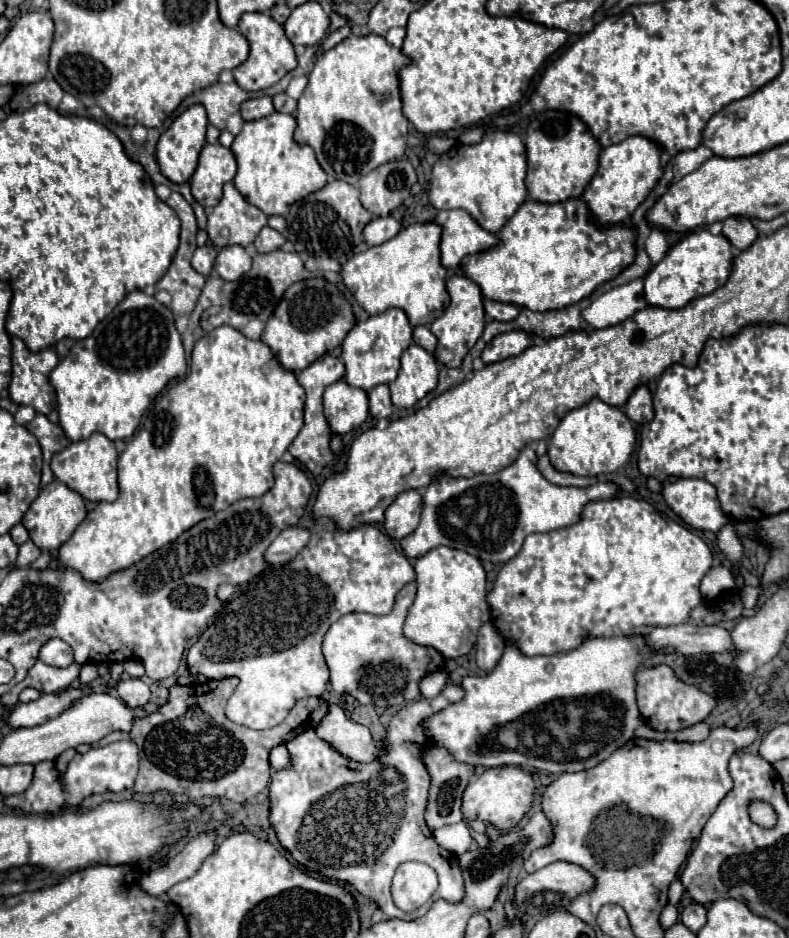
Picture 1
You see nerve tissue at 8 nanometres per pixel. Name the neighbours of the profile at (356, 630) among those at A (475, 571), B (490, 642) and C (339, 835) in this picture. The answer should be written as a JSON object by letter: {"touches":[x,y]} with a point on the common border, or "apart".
{"A":{"touches":[412,640]},"B":"apart","C":{"touches":[409,701]}}

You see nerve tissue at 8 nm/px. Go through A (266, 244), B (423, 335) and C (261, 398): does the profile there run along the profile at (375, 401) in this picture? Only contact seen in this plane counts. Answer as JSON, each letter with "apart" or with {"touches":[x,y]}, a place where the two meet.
{"A":"apart","B":"apart","C":"apart"}

